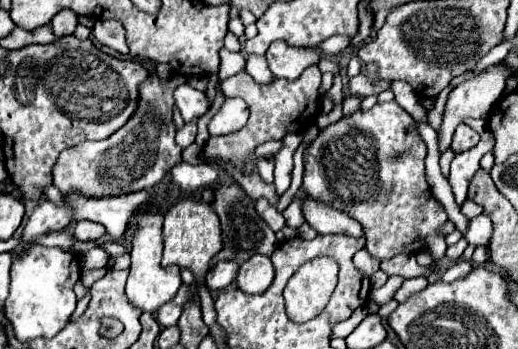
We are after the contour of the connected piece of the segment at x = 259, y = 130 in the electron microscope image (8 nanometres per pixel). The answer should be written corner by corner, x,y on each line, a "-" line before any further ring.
316,64
308,66
296,80
284,80
284,78
278,80
276,78
268,86
256,84
252,80
252,76
246,72
226,78
222,82
222,92
226,94
226,98
230,98
230,96
244,98
244,102
250,108
250,118
248,118
248,124
238,132
210,138
204,146
204,156
230,162
241,168
244,174
257,171
258,160
252,158
252,154
260,144
264,144
268,140
282,140
288,134
302,132
306,128
306,122
308,122
308,126
314,124
314,120
320,112
320,100
322,100
320,86
322,86
322,78
320,78
320,70

